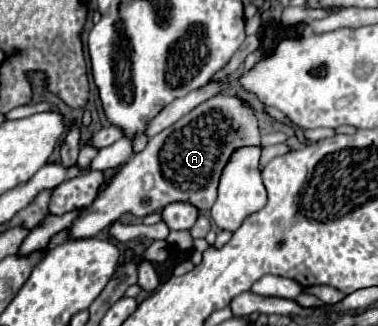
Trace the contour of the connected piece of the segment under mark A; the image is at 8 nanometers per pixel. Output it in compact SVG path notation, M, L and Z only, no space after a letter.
M216 95L200 103L178 123L154 135L144 151L132 155L110 179L102 195L96 197L96 201L74 221L70 233L54 235L48 249L68 239L96 237L104 227L118 221L124 213L146 217L150 213L160 213L168 203L176 201L188 201L200 211L208 211L218 195L222 167L226 167L230 155L238 147L248 145L260 145L258 121L252 107L244 105L236 95Z

